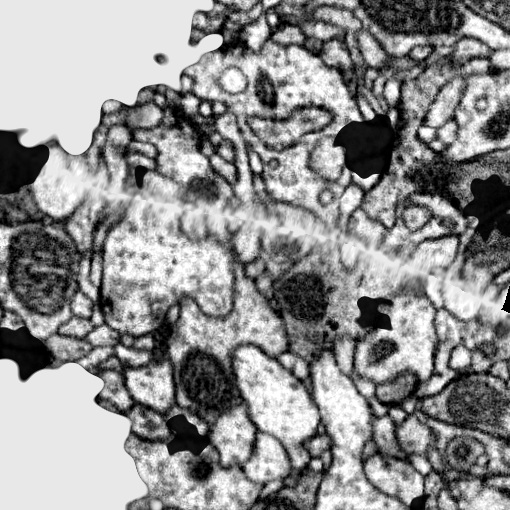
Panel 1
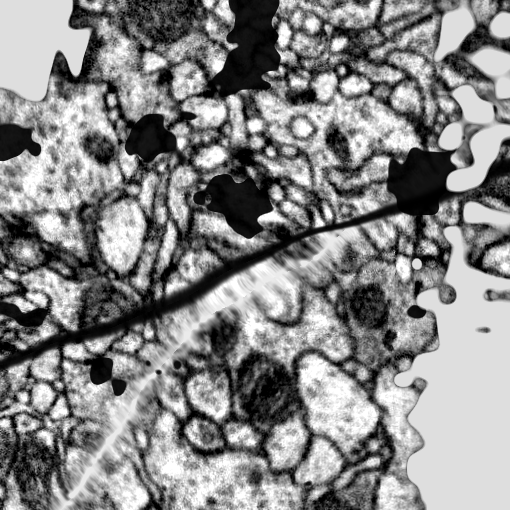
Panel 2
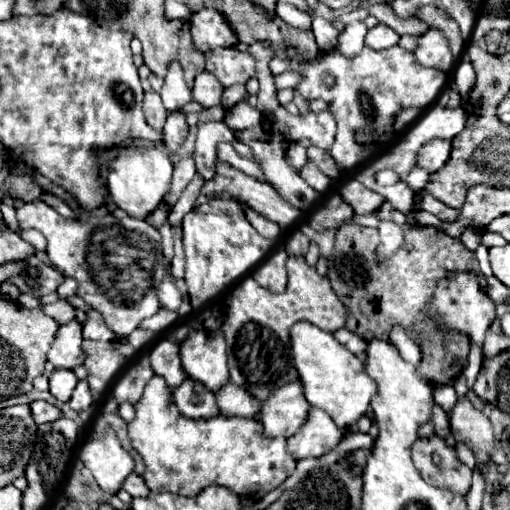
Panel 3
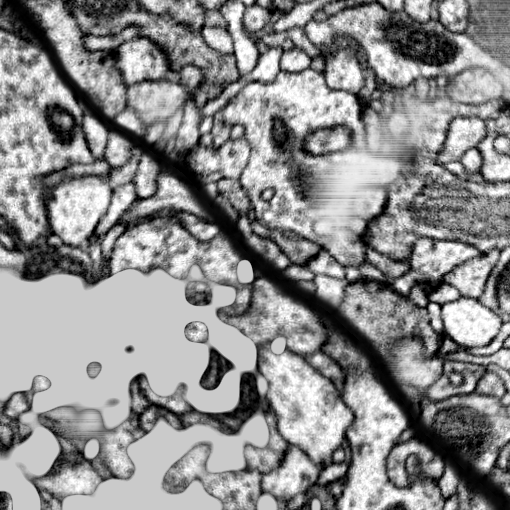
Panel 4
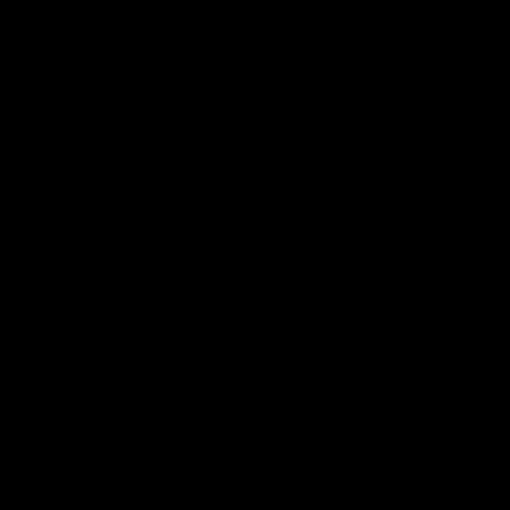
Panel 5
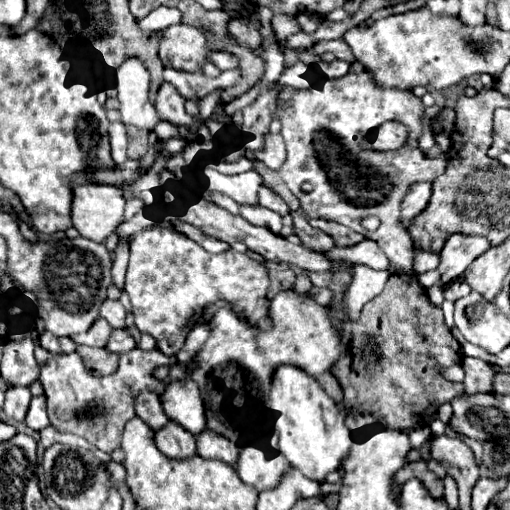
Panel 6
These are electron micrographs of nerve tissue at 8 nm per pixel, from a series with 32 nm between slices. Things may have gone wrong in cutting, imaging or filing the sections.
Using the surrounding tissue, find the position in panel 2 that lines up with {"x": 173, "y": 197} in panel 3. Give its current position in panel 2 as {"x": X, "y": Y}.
{"x": 151, "y": 255}

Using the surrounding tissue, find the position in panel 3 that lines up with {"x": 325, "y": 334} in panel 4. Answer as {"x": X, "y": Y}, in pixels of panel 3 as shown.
{"x": 350, "y": 314}

